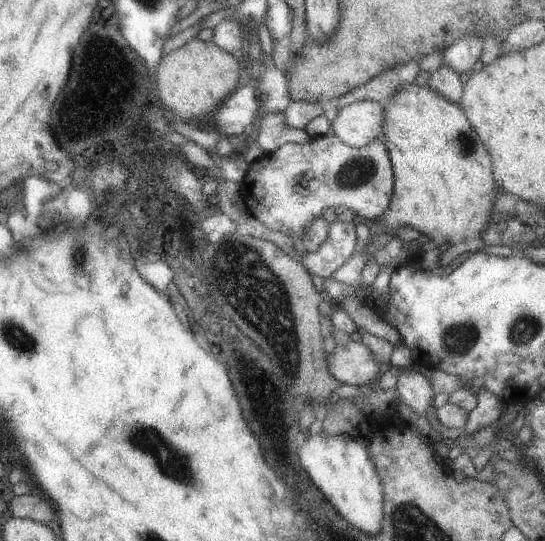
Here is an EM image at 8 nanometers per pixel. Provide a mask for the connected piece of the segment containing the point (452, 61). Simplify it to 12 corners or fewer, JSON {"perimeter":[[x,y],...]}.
{"perimeter":[[466,35],[442,51],[442,64],[466,77],[482,36]]}

